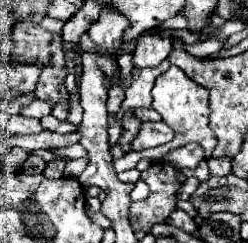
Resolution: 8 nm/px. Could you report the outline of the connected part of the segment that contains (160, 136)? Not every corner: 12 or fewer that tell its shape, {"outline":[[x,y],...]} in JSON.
{"outline":[[144,123],[130,143],[132,151],[174,139],[166,123]]}

